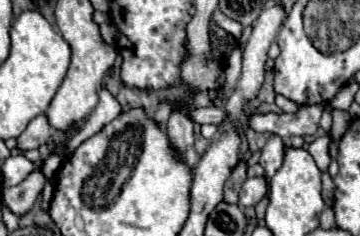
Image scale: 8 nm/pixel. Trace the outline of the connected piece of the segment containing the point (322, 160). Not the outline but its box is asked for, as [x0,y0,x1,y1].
[309,134,331,172]

